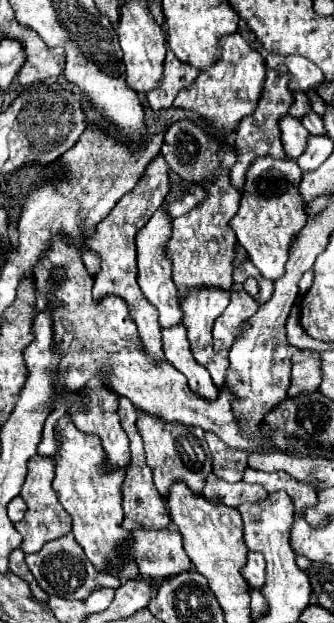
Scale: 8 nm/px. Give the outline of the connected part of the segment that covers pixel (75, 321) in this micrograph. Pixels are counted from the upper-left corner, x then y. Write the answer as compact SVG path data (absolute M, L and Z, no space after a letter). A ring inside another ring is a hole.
M55 236L47 256L33 272L37 288L41 292L53 288L51 268L55 266L65 268L63 282L57 284L49 298L49 302L59 300L63 304L53 314L55 340L61 352L57 378L69 390L79 390L87 384L87 380L103 376L111 392L127 396L133 406L145 414L155 414L167 422L181 422L185 426L199 426L205 432L215 432L231 448L239 448L245 452L263 452L263 448L251 448L251 440L247 440L247 436L239 432L239 420L235 420L231 406L235 402L235 396L227 394L225 390L219 390L219 396L215 400L201 400L201 396L195 396L195 392L187 388L185 376L179 374L167 360L153 362L149 356L143 354L137 328L119 296L105 296L99 304L95 304L91 296L93 278L87 274L77 248L67 244L63 236Z

